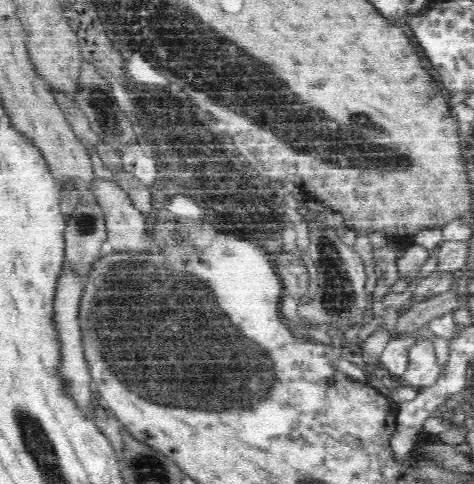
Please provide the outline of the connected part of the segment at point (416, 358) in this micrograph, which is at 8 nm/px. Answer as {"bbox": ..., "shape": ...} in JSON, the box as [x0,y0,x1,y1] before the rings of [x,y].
{"bbox":[402,339,441,389],"shape":[[[430,339],[416,341],[408,348],[409,363],[402,378],[406,385],[417,389],[432,386],[441,375],[436,361],[436,344]]]}

